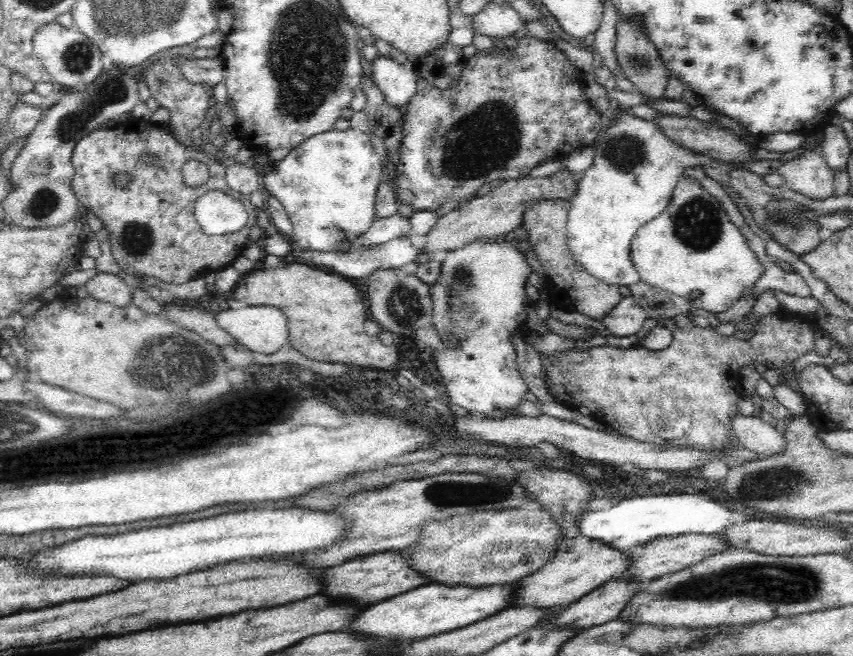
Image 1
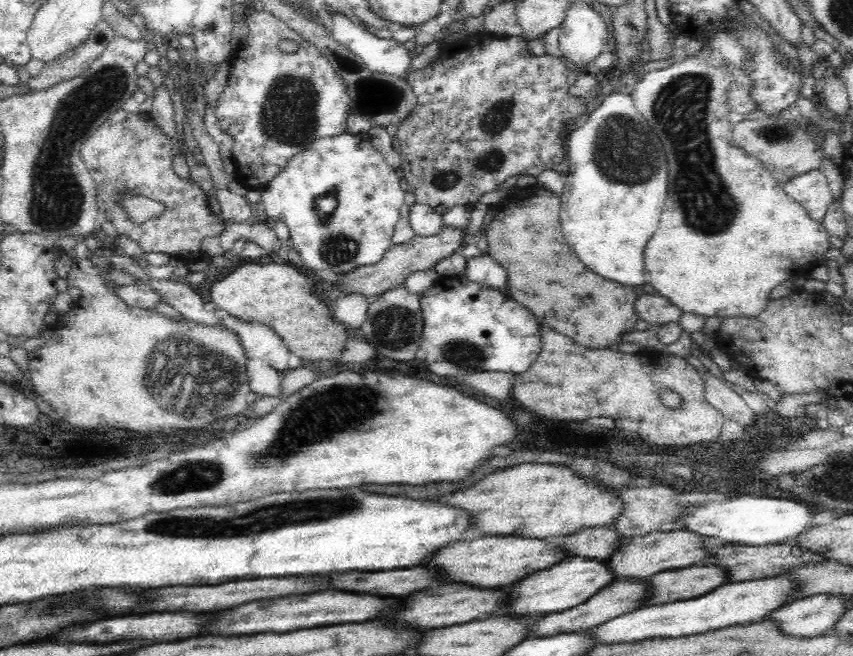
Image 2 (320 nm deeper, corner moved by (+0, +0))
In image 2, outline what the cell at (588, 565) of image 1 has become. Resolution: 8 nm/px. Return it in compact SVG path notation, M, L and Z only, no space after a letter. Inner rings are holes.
M685 529L627 537L624 543L619 546L619 549L616 550L616 554L610 556L604 562L621 580L624 578L648 580L652 576L660 574L660 572L712 564L712 552L709 548L705 548L705 542L706 537L701 536L701 534L687 532Z

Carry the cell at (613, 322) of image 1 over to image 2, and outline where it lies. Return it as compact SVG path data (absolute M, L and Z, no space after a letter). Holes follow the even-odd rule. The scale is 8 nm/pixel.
M644 293L635 302L635 311L640 320L648 322L651 327L669 322L677 322L684 313L665 296L660 294L650 295Z

